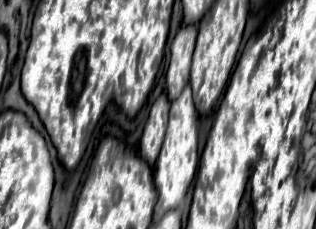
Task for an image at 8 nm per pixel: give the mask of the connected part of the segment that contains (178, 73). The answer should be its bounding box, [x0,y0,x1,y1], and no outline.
[166,24,198,98]

